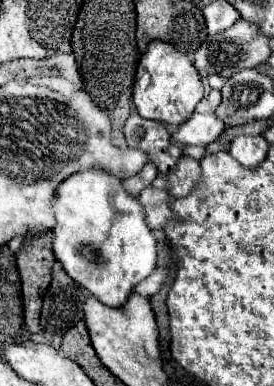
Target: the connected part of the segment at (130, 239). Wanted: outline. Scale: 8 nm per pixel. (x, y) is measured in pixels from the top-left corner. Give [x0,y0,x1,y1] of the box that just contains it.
[53,168,157,306]

